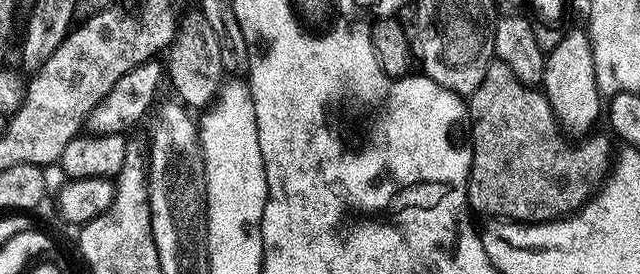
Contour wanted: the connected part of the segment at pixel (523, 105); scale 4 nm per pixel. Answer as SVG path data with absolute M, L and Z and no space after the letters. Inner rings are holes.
M496 60L490 62L487 76L483 76L483 84L479 84L479 88L475 88L475 92L467 98L467 138L473 148L468 189L470 211L477 213L478 210L479 213L490 214L493 218L505 218L509 214L513 221L510 223L532 224L568 218L575 208L584 206L595 190L593 162L587 155L581 154L578 158L571 159L568 166L565 163L565 154L571 153L573 146L564 136L566 137L544 93L528 86L526 82L521 82L519 76L515 76L515 72L507 68L507 64ZM501 182L521 182L521 186L514 188L509 206L501 199L505 194Z

